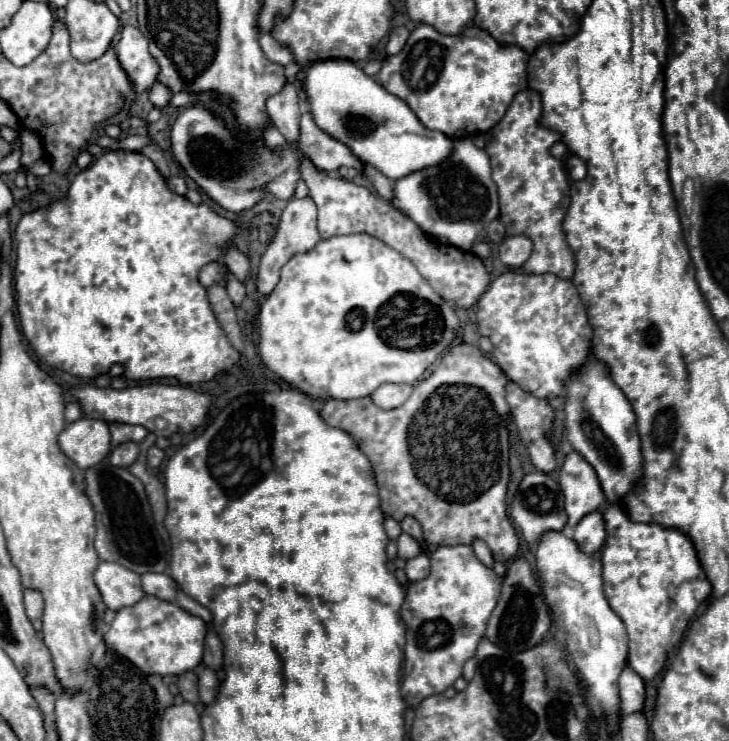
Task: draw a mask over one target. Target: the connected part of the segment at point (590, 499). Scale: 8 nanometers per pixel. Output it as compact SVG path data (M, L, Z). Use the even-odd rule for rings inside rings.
M576 451L566 457L558 483L564 491L564 507L570 527L574 527L586 513L598 509L606 499L592 465Z

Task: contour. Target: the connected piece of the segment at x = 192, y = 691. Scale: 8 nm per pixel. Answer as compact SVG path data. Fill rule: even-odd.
M188 671L188 673L180 675L180 679L178 679L178 689L180 689L180 695L182 695L186 701L196 703L196 701L198 701L196 673L194 673L194 671Z

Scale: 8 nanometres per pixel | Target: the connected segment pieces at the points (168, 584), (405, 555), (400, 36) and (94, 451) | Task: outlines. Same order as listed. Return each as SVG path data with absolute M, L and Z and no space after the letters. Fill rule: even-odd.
M150 573L150 575L142 575L142 589L144 593L154 595L158 599L174 601L178 585L166 573Z
M402 533L396 543L398 543L398 557L402 557L402 559L412 559L412 557L422 553L420 543L414 537L406 535L406 533Z
M394 27L390 37L388 37L388 43L386 43L386 55L396 55L402 51L406 39L408 39L410 31L406 27Z
M78 419L70 423L58 437L58 445L68 459L80 469L90 469L110 453L110 431L100 419Z

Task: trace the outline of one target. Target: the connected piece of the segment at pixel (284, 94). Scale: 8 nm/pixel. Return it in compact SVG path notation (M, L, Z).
M286 83L284 89L266 99L266 111L272 125L286 137L290 145L296 145L298 139L298 121L300 121L300 105L298 91L292 83Z

